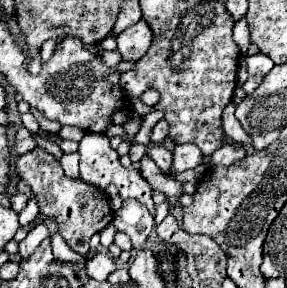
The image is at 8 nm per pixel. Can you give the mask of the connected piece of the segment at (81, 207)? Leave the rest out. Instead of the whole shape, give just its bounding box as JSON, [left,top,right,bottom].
[16,148,112,254]

